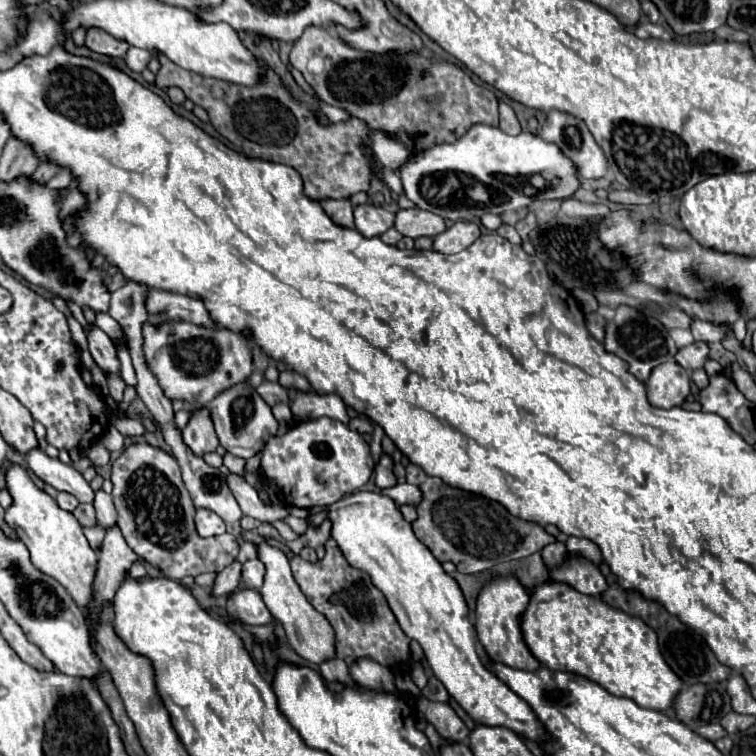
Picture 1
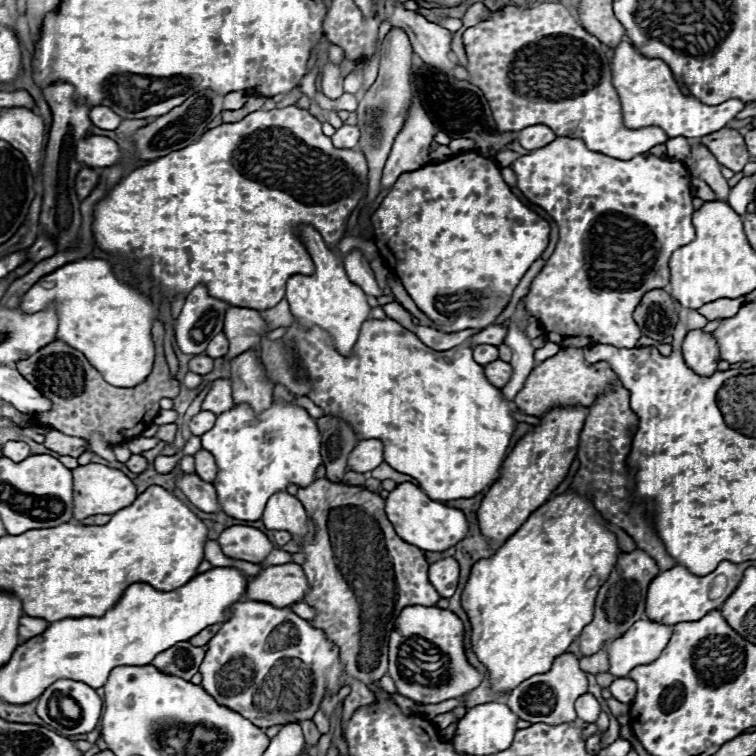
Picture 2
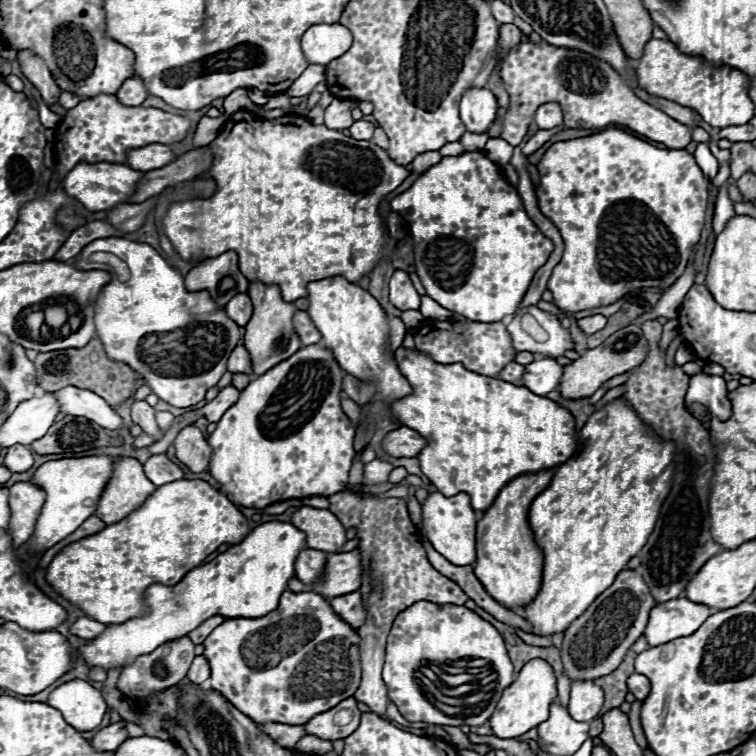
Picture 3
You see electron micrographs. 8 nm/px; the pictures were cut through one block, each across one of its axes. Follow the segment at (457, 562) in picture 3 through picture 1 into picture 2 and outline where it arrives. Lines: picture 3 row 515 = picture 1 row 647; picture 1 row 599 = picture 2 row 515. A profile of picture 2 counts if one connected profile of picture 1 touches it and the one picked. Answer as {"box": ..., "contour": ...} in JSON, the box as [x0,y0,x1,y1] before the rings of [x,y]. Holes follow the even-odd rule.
{"box":[384,482,468,552],"contour":[[[402,482],[394,490],[388,492],[384,512],[386,512],[388,520],[392,522],[396,534],[404,542],[414,544],[420,550],[444,552],[450,546],[454,546],[456,542],[460,542],[468,532],[468,522],[466,522],[466,516],[462,514],[462,510],[430,500],[418,486],[410,484],[410,482]]]}

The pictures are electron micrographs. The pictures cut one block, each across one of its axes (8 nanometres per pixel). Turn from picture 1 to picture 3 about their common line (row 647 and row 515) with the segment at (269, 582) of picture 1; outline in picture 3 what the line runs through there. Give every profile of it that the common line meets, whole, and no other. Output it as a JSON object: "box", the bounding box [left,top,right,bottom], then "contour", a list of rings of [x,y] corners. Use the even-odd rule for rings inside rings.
{"box":[290,506,346,554],"contour":[[[300,506],[290,522],[306,534],[308,548],[332,554],[346,542],[346,528],[330,510]]]}

